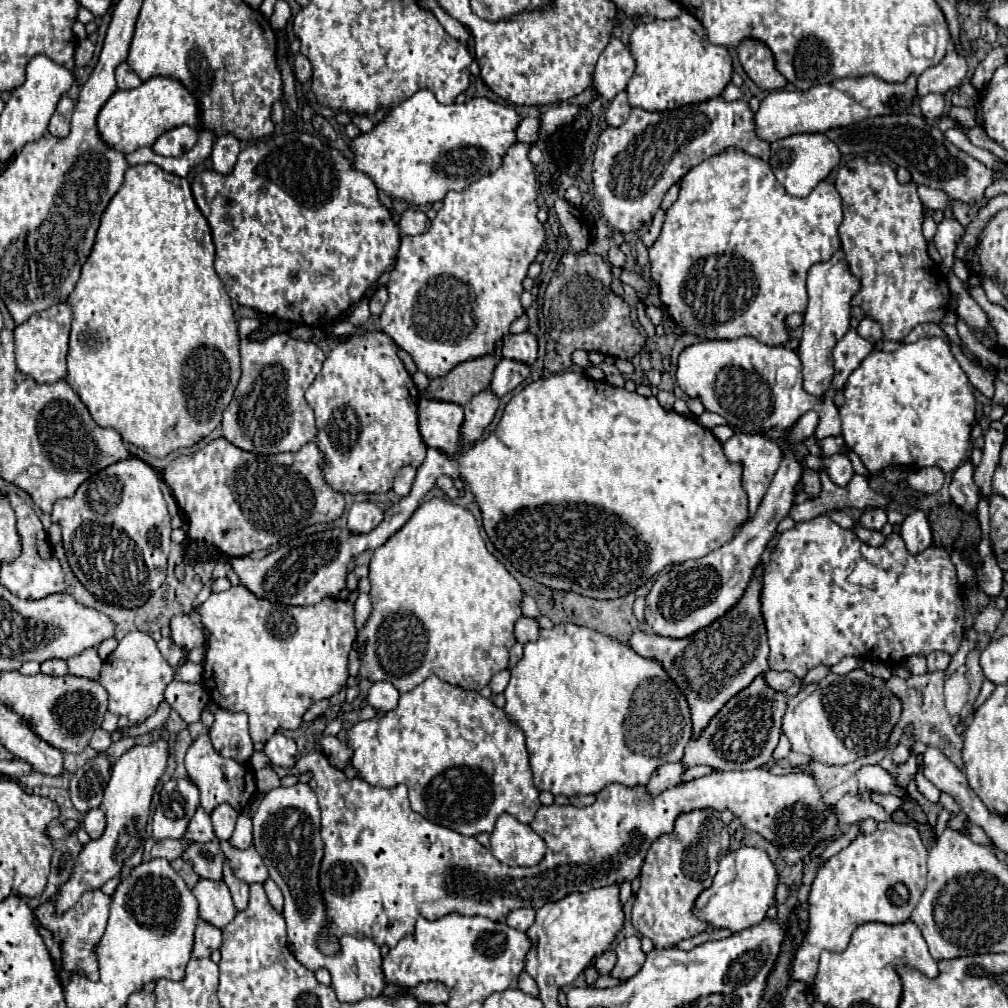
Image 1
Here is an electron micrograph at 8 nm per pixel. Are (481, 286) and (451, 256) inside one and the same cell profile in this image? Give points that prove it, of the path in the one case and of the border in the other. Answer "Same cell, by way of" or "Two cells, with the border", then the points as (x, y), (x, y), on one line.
Same cell, by way of (472, 269), (453, 269)

